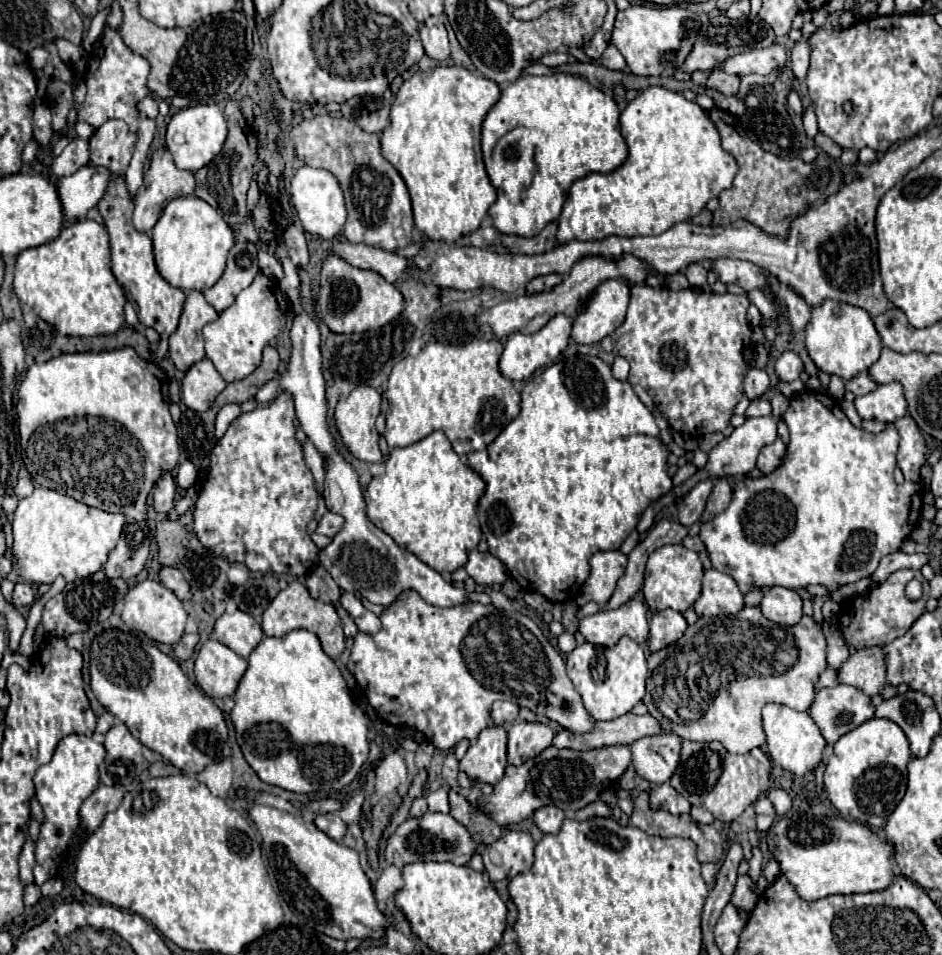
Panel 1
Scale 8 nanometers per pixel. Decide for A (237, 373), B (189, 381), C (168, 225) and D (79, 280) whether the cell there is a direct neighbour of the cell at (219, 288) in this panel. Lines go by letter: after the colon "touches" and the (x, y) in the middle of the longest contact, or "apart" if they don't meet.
A: touches (239, 293)
B: apart
C: touches (225, 266)
D: apart

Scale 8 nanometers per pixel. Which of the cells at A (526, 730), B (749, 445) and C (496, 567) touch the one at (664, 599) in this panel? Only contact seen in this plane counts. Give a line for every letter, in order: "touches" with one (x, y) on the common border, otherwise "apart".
A: apart
B: apart
C: apart

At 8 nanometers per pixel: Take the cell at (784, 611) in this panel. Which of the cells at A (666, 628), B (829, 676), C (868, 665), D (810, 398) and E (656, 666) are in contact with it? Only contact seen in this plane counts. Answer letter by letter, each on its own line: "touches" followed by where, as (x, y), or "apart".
A: apart
B: apart
C: apart
D: touches (780, 586)
E: touches (776, 621)

